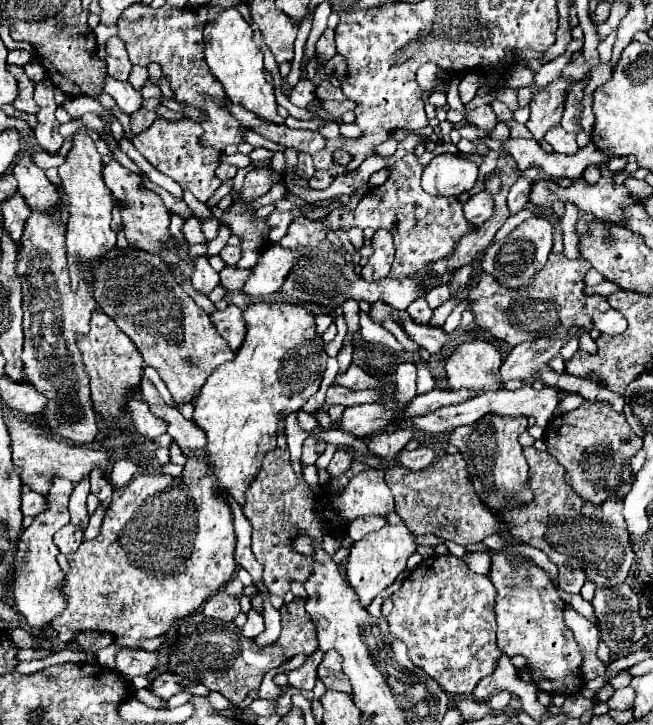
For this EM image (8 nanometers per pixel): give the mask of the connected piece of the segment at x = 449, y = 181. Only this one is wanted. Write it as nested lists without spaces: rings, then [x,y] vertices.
[[[443,153],[425,167],[421,186],[430,195],[460,195],[474,187],[478,179],[478,165],[466,157]]]

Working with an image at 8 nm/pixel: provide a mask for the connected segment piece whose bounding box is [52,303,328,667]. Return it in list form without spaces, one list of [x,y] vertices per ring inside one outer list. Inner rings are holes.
[[[254,303],[244,311],[244,321],[244,345],[236,351],[234,361],[222,363],[210,373],[194,401],[194,423],[208,439],[206,457],[188,455],[184,471],[176,477],[164,473],[138,475],[126,487],[114,489],[100,535],[94,541],[84,541],[78,551],[68,555],[70,569],[64,587],[68,607],[52,621],[52,629],[64,643],[74,641],[82,631],[112,635],[112,645],[96,655],[100,665],[114,667],[120,649],[140,649],[142,639],[164,635],[178,619],[196,613],[210,595],[230,581],[236,571],[236,533],[232,509],[224,497],[234,497],[238,505],[244,505],[244,493],[260,473],[264,455],[276,449],[278,415],[298,411],[320,387],[328,355],[324,353],[322,337],[316,335],[314,317],[304,307]]]

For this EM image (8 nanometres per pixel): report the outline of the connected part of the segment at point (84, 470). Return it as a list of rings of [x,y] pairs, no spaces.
[[[6,411],[6,425],[10,431],[10,439],[12,439],[12,459],[14,459],[14,465],[18,467],[20,479],[22,479],[22,483],[26,483],[32,491],[36,491],[40,495],[50,493],[52,481],[56,477],[70,479],[72,487],[76,487],[84,477],[88,477],[92,473],[94,467],[102,469],[102,473],[106,473],[106,469],[108,469],[112,449],[108,449],[108,451],[98,449],[96,451],[96,449],[90,449],[86,445],[78,447],[74,443],[60,441],[60,439],[52,437],[50,433],[46,433],[44,429],[20,421],[18,417],[14,417],[8,411]]]

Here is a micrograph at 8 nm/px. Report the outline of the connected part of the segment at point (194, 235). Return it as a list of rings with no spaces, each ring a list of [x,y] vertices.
[[[196,217],[186,219],[186,223],[184,223],[182,229],[184,229],[184,237],[186,237],[186,241],[190,245],[194,245],[194,243],[206,243],[206,237],[204,237],[204,233],[200,229],[200,221]]]

